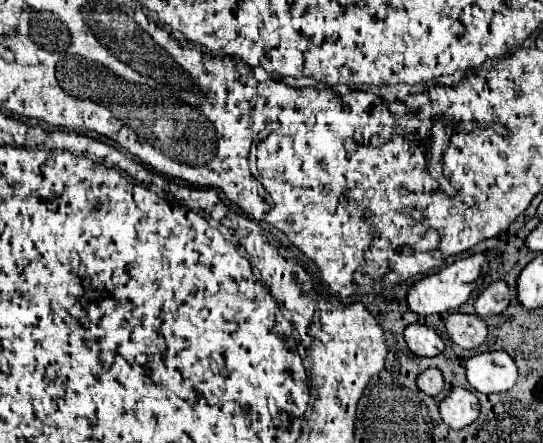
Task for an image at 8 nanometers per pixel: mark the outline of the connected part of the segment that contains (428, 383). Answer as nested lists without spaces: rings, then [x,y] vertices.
[[[429,367],[429,369],[425,369],[425,371],[417,377],[417,385],[419,385],[419,389],[421,389],[425,395],[437,397],[437,395],[441,393],[441,389],[443,389],[443,375],[441,375],[441,371],[439,371],[437,367]]]

